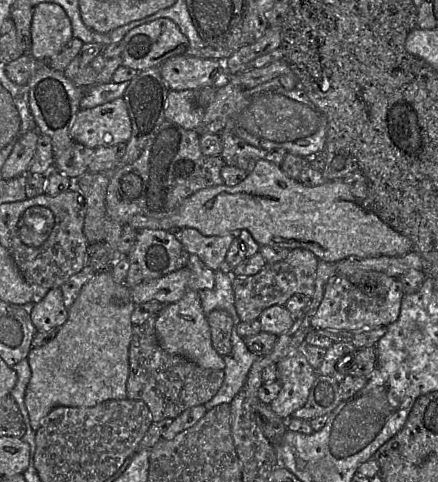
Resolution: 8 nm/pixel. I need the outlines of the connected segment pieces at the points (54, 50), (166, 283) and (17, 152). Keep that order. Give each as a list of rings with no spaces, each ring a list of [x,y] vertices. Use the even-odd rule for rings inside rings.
[[[39,3],[33,8],[30,54],[48,61],[60,53],[73,38],[72,26],[64,9],[55,3]]]
[[[185,267],[158,279],[145,280],[129,289],[131,298],[136,305],[151,301],[162,306],[176,303],[187,292],[190,275]]]
[[[34,128],[19,139],[2,167],[3,179],[12,179],[29,173],[28,169],[35,155],[39,137],[38,129]]]

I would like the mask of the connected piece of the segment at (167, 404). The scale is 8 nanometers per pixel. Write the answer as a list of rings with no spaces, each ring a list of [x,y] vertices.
[[[153,315],[142,325],[133,326],[127,381],[127,399],[144,402],[152,423],[175,419],[189,408],[204,405],[224,382],[223,370],[204,369],[185,357],[165,352],[157,341],[156,319],[157,315]]]

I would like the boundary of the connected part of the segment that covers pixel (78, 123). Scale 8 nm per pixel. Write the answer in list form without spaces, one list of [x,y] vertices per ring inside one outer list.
[[[123,97],[94,108],[80,109],[70,129],[74,142],[94,150],[127,143],[131,134],[132,124]]]

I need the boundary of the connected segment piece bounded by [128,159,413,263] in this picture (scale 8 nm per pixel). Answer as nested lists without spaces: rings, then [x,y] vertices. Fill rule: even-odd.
[[[267,159],[259,160],[247,178],[234,187],[223,184],[201,189],[184,199],[169,217],[155,219],[134,215],[128,225],[136,231],[147,228],[173,233],[194,228],[204,236],[247,230],[261,246],[306,249],[319,261],[330,263],[377,256],[400,257],[413,251],[412,242],[365,208],[343,180],[305,186]]]

